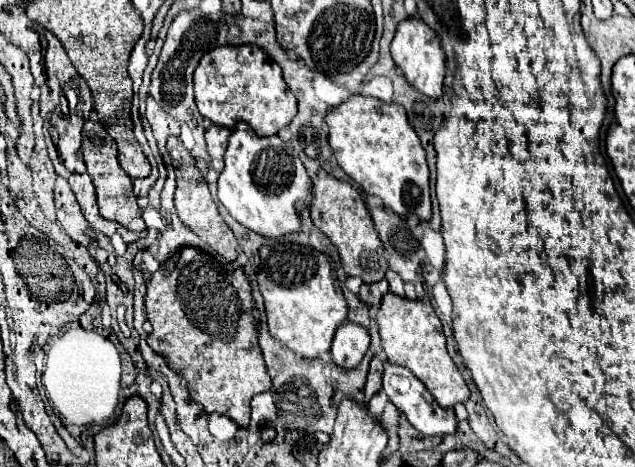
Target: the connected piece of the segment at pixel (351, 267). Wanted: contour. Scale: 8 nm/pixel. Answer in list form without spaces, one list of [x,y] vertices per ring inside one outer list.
[[[319,171],[313,179],[313,205],[311,219],[317,229],[321,229],[341,255],[341,263],[347,275],[361,277],[363,283],[377,283],[385,277],[387,261],[383,257],[383,243],[373,227],[371,215],[361,199],[361,195],[345,181],[335,179],[327,171]]]

